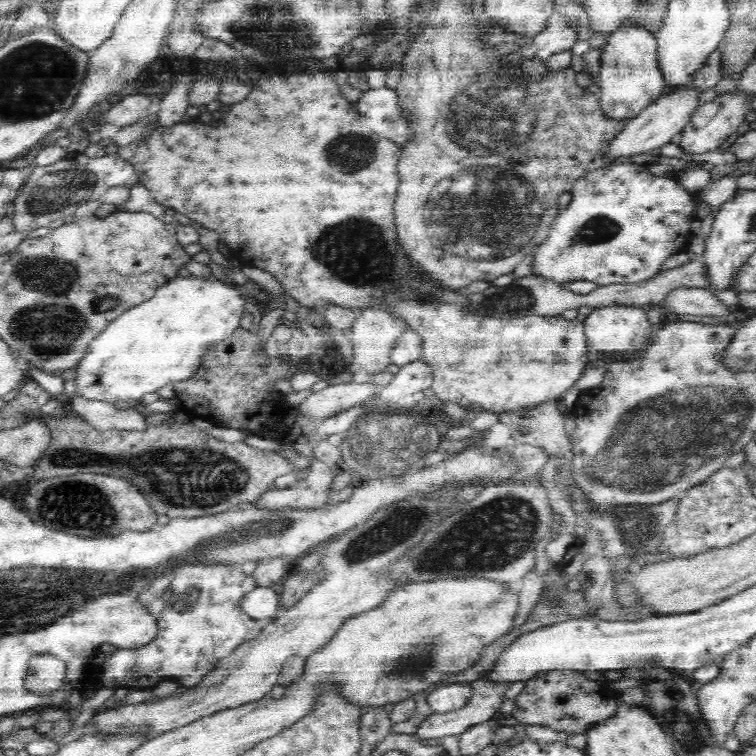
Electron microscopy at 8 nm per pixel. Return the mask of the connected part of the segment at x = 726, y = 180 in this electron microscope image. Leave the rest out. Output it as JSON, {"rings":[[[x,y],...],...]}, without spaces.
{"rings":[[[609,162],[604,168],[594,170],[590,172],[587,176],[580,178],[576,181],[575,187],[572,188],[572,200],[570,204],[558,212],[558,214],[553,218],[553,221],[550,223],[549,231],[545,241],[540,244],[533,252],[534,255],[534,266],[532,270],[534,273],[542,273],[542,275],[556,281],[558,284],[560,281],[569,281],[569,280],[591,280],[596,281],[600,285],[607,285],[612,283],[635,283],[654,275],[657,275],[661,272],[660,266],[665,261],[665,259],[670,256],[672,253],[684,252],[687,250],[687,244],[689,240],[694,236],[693,232],[690,231],[689,225],[696,218],[695,211],[698,206],[704,206],[704,208],[711,208],[716,210],[725,200],[728,200],[728,197],[736,189],[736,180],[734,176],[726,174],[726,176],[720,176],[720,178],[710,178],[708,182],[702,184],[702,188],[698,190],[688,190],[684,184],[680,184],[680,179],[678,176],[654,176],[650,174],[645,168],[638,163],[611,163]]]}

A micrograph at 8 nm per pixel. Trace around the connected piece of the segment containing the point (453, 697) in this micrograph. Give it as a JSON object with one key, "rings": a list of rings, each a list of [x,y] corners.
{"rings":[[[451,683],[440,686],[427,696],[434,713],[448,713],[464,708],[474,696],[471,683]]]}

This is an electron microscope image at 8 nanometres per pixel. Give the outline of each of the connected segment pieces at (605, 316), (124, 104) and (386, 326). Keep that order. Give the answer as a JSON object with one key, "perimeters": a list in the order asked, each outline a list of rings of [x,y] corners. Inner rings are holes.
{"perimeters":[[[[629,304],[598,305],[583,321],[588,346],[600,352],[634,352],[641,349],[651,336],[650,325],[646,318],[646,307]]],[[[126,94],[124,98],[106,110],[104,121],[122,128],[135,122],[141,122],[148,116],[148,107],[152,103],[149,96]]],[[[370,308],[370,310],[360,312],[360,316],[355,318],[351,333],[349,335],[354,347],[356,362],[354,368],[362,366],[368,370],[380,370],[388,364],[388,353],[395,338],[403,332],[405,324],[399,320],[394,320],[386,311],[381,308]]]]}

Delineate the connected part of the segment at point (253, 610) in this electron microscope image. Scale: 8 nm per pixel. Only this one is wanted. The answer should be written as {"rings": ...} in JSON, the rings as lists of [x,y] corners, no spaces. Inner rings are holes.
{"rings":[[[258,586],[245,592],[238,599],[237,606],[244,614],[262,624],[277,618],[280,602],[276,586]]]}

